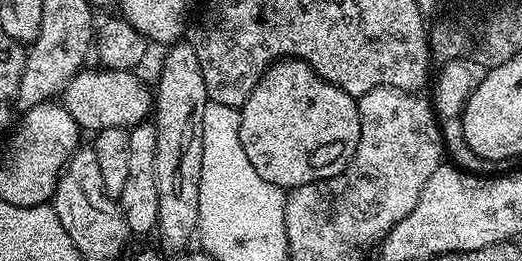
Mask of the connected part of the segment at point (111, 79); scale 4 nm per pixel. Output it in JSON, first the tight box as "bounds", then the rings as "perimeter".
{"bounds":[62,67,154,131],"perimeter":[[[85,67],[76,74],[74,79],[68,81],[68,86],[64,88],[62,94],[62,104],[66,111],[76,120],[76,124],[81,130],[99,131],[118,127],[119,129],[129,130],[133,125],[143,125],[149,120],[150,114],[154,109],[154,93],[151,88],[148,89],[135,76],[137,75],[131,69],[105,69],[103,67]]]}

